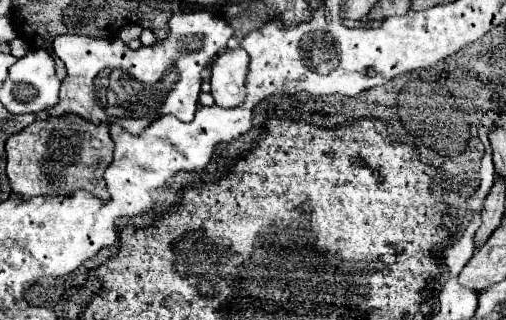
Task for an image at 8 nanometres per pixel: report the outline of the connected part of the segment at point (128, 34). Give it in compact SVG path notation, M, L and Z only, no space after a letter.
M127 24L120 30L119 38L128 44L132 40L139 39L143 30L139 24Z

